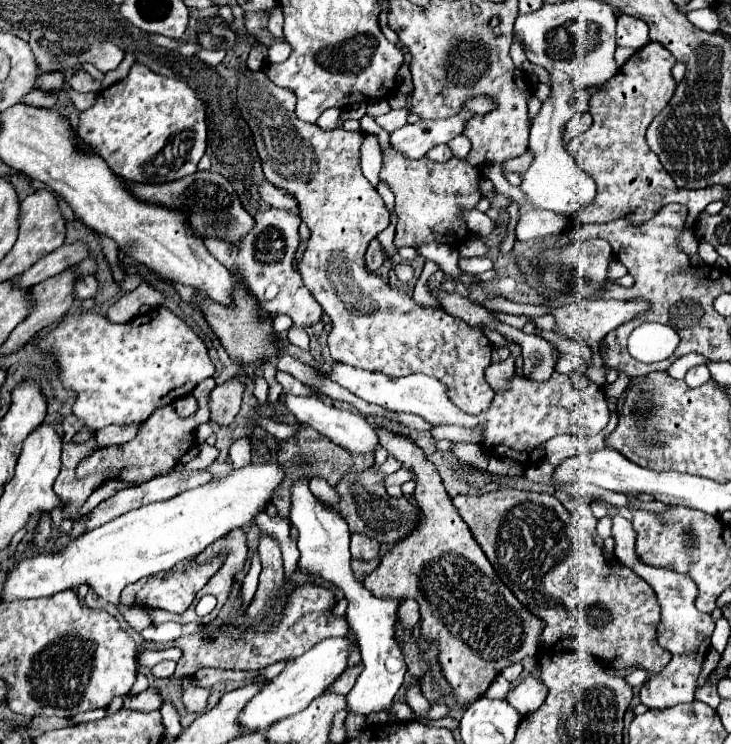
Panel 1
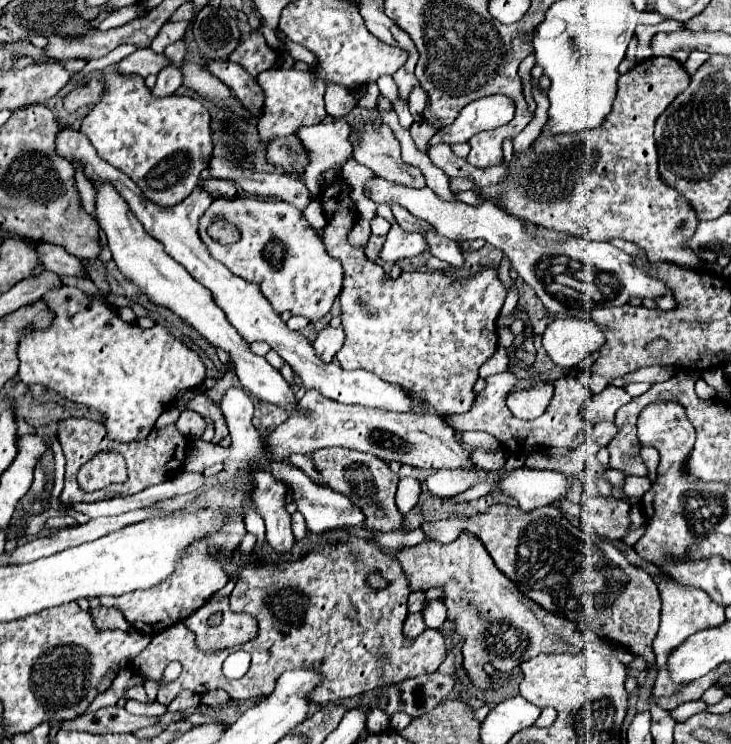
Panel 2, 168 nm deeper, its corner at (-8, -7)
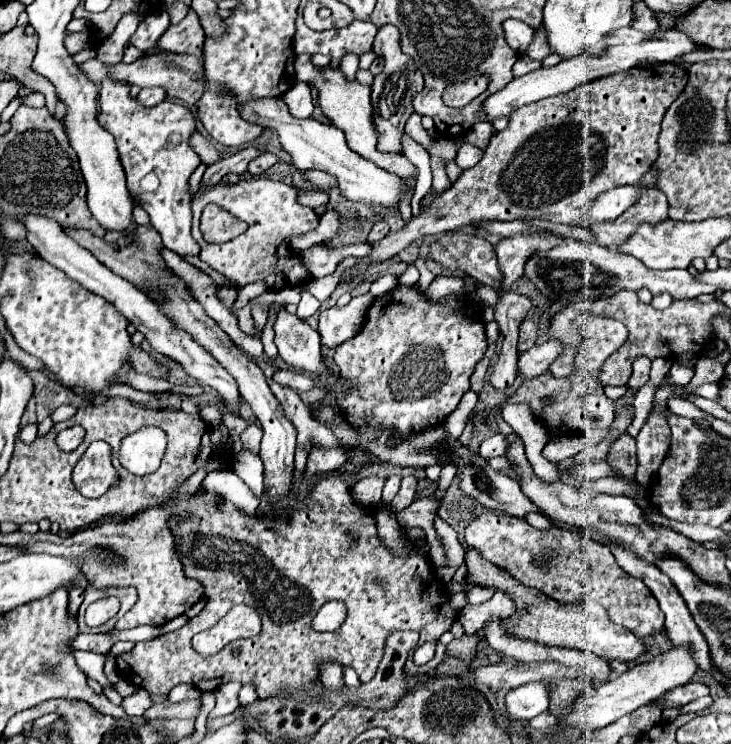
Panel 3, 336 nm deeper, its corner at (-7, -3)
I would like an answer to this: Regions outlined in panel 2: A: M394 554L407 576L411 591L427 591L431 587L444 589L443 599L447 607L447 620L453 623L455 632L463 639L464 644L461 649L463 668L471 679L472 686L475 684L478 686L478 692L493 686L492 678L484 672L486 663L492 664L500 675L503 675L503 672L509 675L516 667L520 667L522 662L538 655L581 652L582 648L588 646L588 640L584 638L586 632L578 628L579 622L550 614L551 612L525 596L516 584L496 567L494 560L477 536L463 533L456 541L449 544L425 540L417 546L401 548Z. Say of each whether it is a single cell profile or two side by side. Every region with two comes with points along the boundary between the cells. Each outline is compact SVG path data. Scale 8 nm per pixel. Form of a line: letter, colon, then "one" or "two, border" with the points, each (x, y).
A: one

